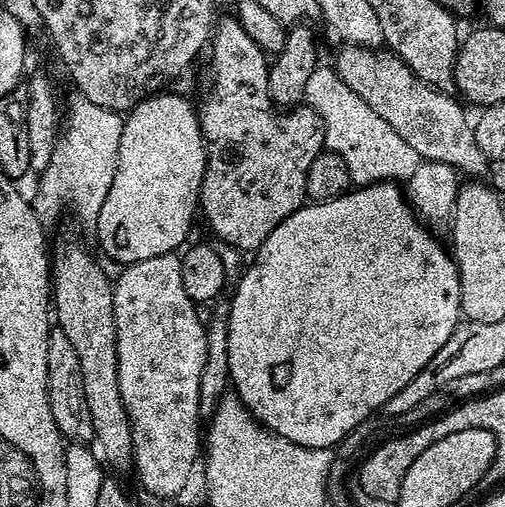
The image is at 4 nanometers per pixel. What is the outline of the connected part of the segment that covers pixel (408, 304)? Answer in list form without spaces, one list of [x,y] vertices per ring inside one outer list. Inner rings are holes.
[[[384,181],[368,183],[366,186],[356,186],[354,189],[344,193],[341,197],[330,199],[324,203],[308,202],[306,205],[298,207],[289,217],[285,217],[285,221],[281,221],[281,225],[277,225],[277,229],[273,229],[273,233],[269,233],[269,237],[265,237],[265,241],[261,244],[259,250],[254,252],[252,259],[255,260],[252,261],[251,268],[240,277],[239,284],[235,287],[235,296],[231,299],[231,311],[228,310],[226,312],[227,328],[229,329],[230,386],[233,388],[234,394],[238,395],[239,400],[251,410],[251,415],[261,426],[266,427],[267,430],[273,432],[275,435],[280,435],[289,441],[293,441],[297,445],[334,448],[343,442],[346,435],[358,432],[360,430],[359,426],[361,426],[378,407],[379,410],[386,408],[389,397],[401,393],[401,389],[405,389],[405,385],[409,385],[409,381],[413,381],[413,377],[417,377],[417,373],[421,373],[421,369],[425,369],[425,365],[429,365],[429,361],[433,361],[437,349],[441,349],[441,345],[445,345],[445,341],[449,341],[449,337],[453,337],[455,328],[458,327],[461,322],[461,312],[459,309],[459,268],[455,265],[452,252],[448,250],[446,246],[443,248],[426,229],[428,230],[421,222],[420,216],[413,210],[404,188],[396,185],[394,182]]]

